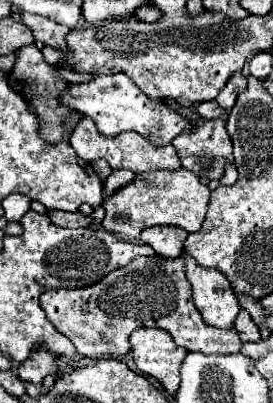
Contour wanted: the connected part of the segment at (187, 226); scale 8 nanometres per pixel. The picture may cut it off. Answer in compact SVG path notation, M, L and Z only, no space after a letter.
M180 168L176 172L160 170L160 172L138 174L134 182L116 190L110 198L102 202L106 210L102 228L126 240L138 240L144 228L158 226L158 224L180 226L188 232L196 232L204 222L208 200L210 200L210 188L200 184L198 176L192 174L190 170Z

